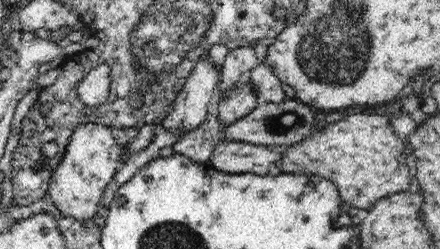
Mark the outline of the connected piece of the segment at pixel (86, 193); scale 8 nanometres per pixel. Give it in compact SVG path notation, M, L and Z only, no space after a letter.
M95 123L76 126L76 131L69 137L68 145L61 154L58 167L50 177L47 189L57 215L70 216L78 221L88 221L96 215L106 185L121 166L120 149L108 126Z

